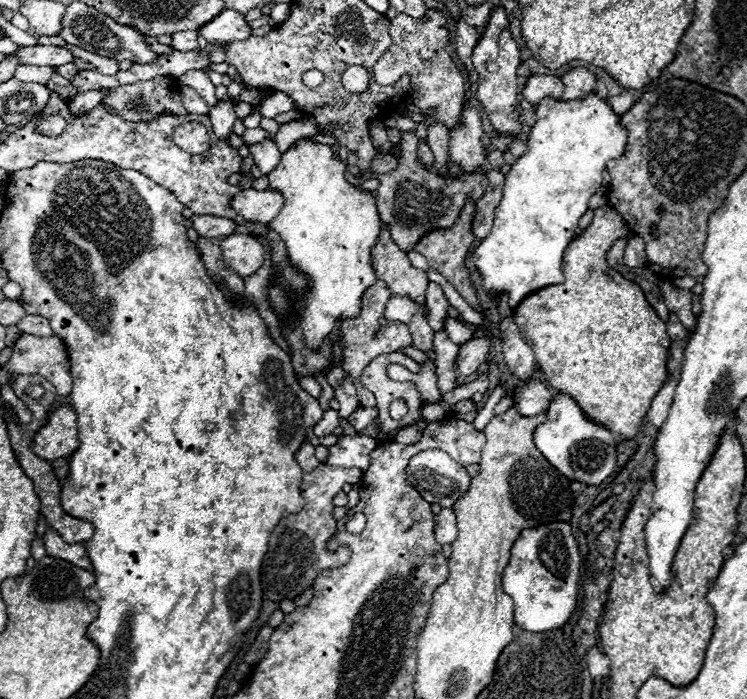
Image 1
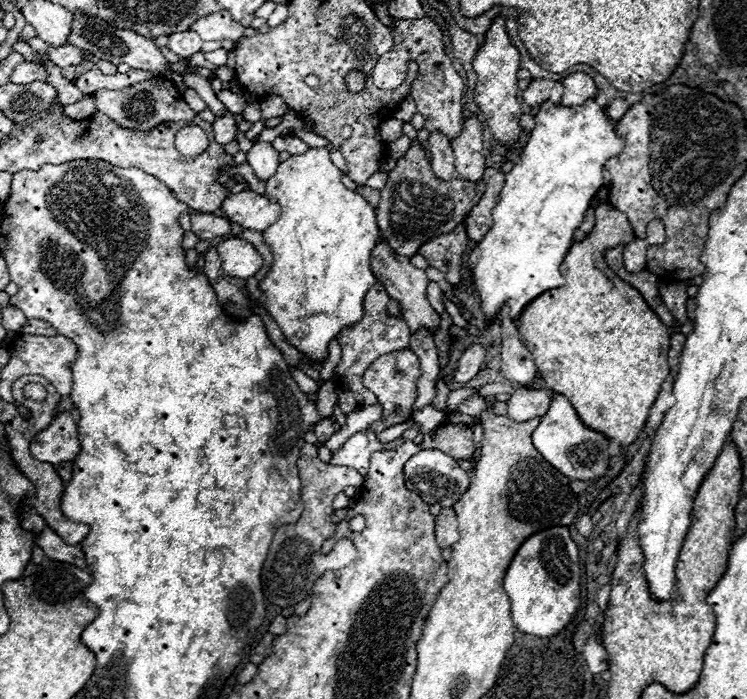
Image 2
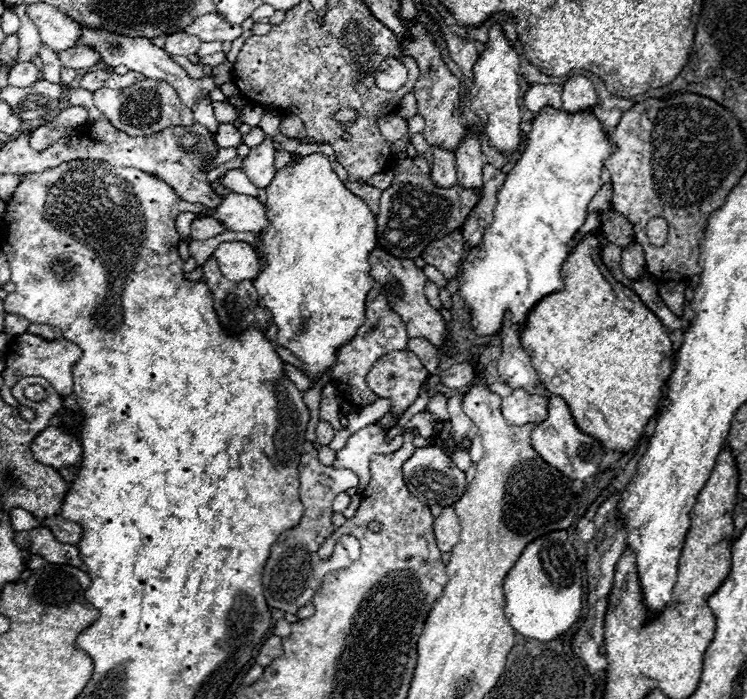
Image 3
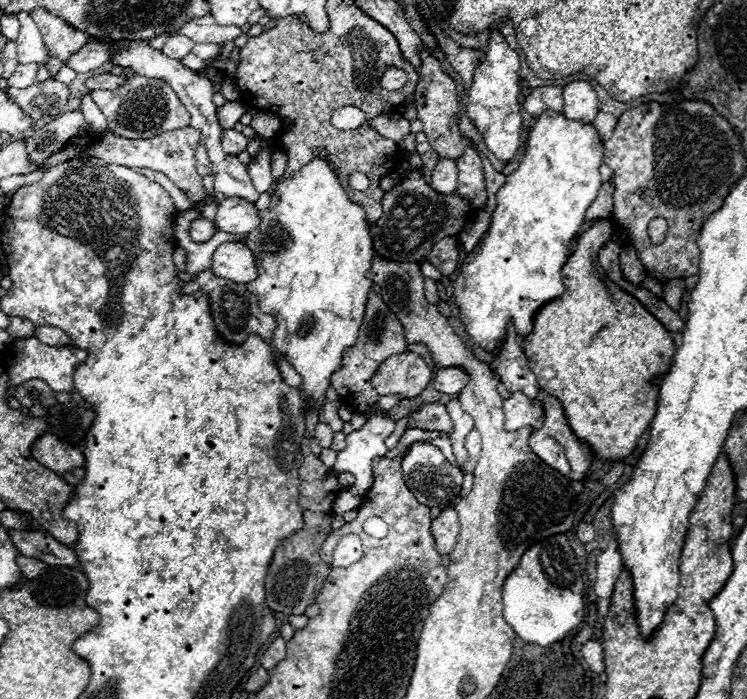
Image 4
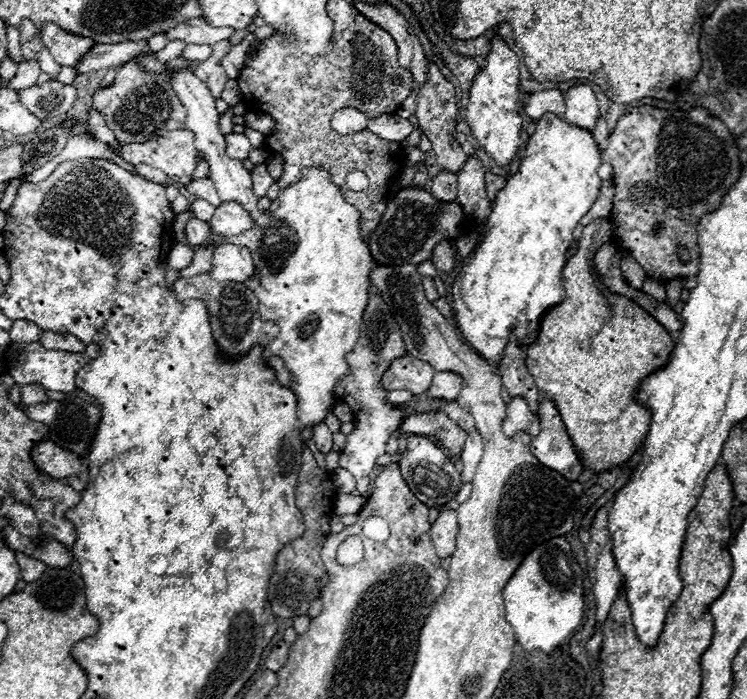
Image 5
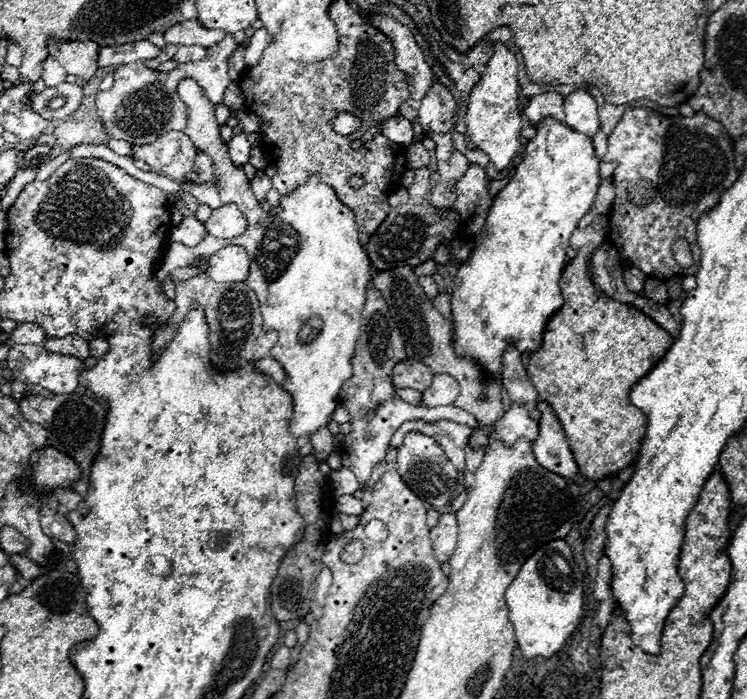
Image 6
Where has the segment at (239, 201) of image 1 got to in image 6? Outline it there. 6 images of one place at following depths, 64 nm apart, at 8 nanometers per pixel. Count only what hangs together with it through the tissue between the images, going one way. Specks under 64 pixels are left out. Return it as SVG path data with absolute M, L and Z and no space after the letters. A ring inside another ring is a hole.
M222 204L212 210L212 216L204 222L206 232L214 238L234 238L240 236L248 228L246 216L234 204Z

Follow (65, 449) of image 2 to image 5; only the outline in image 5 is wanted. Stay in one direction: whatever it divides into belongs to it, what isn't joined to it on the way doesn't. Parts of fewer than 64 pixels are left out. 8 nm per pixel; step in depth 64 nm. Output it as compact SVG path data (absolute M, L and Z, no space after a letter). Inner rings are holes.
M42 440L32 448L32 460L40 470L58 480L76 476L84 470L84 462L78 458L78 454L70 454L50 440Z

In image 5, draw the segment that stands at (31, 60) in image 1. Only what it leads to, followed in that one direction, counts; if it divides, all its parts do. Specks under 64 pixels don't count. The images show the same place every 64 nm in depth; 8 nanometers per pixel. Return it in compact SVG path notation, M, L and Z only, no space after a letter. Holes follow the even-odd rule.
M146 40L120 42L120 44L94 44L92 50L88 50L82 56L82 62L78 62L76 72L84 74L84 72L102 70L102 68L118 68L144 50L150 50Z

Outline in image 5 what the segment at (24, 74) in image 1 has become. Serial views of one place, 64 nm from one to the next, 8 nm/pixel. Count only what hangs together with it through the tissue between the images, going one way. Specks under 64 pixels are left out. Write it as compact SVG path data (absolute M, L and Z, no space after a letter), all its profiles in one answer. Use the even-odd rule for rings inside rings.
M30 60L30 62L20 62L16 76L8 82L8 88L12 88L12 90L22 90L22 88L28 88L28 86L34 86L36 80L38 80L38 74L40 74L38 62L34 62L34 60Z

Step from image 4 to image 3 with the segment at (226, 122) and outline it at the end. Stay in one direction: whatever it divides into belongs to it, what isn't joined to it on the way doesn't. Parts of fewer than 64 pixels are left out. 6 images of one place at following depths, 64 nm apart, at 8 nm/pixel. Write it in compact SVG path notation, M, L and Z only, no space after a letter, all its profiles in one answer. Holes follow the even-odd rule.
M212 100L212 106L214 106L214 116L218 118L218 122L234 122L238 118L238 112L234 106L230 106L228 102L214 102Z

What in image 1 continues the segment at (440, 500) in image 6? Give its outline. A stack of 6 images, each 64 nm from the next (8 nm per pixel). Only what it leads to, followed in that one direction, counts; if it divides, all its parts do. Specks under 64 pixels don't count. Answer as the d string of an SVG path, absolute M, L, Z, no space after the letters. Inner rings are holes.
M434 448L434 450L422 450L420 454L412 456L406 468L408 484L414 486L420 496L430 504L440 504L442 508L452 508L456 500L462 498L462 494L470 486L470 476L464 466L460 466L456 460L452 460L446 452Z

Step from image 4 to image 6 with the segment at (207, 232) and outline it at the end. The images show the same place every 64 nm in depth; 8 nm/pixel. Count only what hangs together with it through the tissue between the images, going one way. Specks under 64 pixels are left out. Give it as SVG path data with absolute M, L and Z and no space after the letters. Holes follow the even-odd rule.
M184 216L182 224L172 227L172 234L166 238L166 244L169 246L174 242L182 242L186 246L196 246L204 238L206 238L204 224L194 216Z

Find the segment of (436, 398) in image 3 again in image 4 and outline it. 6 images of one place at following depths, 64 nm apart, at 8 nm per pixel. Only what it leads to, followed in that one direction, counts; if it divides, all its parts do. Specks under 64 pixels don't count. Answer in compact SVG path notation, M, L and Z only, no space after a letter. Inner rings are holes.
M440 402L426 404L420 412L410 416L408 420L410 428L422 428L422 430L440 430L440 432L452 432L452 420L446 412L446 406Z

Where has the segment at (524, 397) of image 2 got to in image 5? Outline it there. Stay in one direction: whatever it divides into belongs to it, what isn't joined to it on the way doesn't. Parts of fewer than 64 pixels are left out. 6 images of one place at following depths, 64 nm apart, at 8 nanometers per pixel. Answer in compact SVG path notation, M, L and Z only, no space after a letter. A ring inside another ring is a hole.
M512 398L506 404L506 418L502 422L502 430L506 436L512 436L518 430L526 430L530 436L540 432L540 418L528 408L524 398Z

